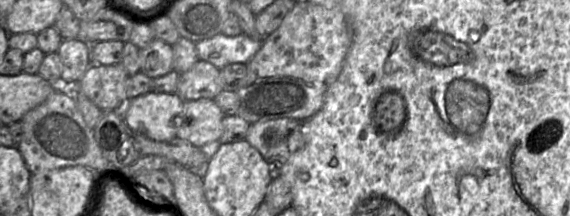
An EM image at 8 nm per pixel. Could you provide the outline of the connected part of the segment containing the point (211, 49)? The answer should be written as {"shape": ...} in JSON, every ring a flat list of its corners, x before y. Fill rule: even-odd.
{"shape":[[221,32,211,38,195,42,195,47,200,60,221,69,232,63,247,64,261,44,262,39,253,39,245,33,227,36]]}

